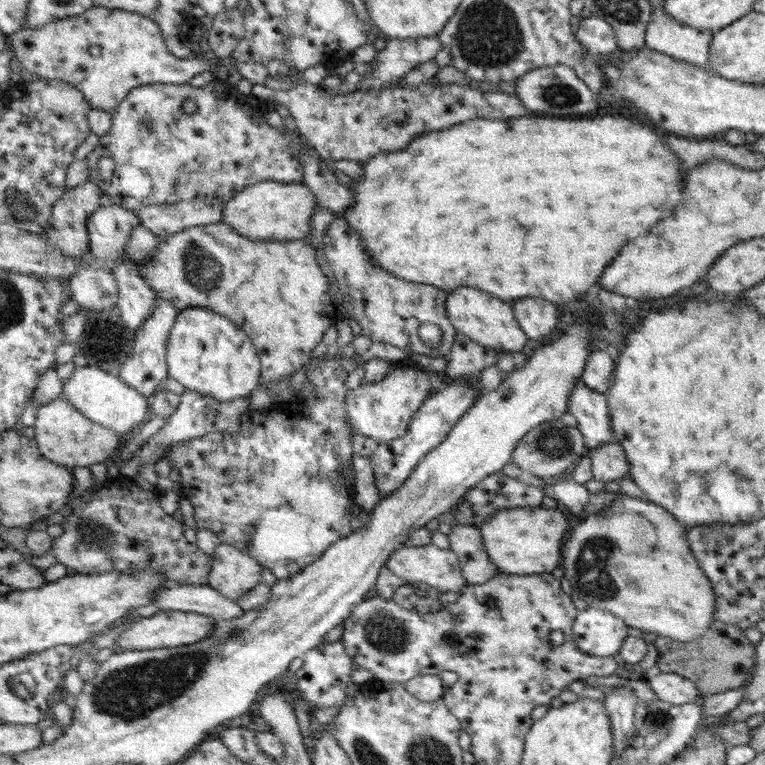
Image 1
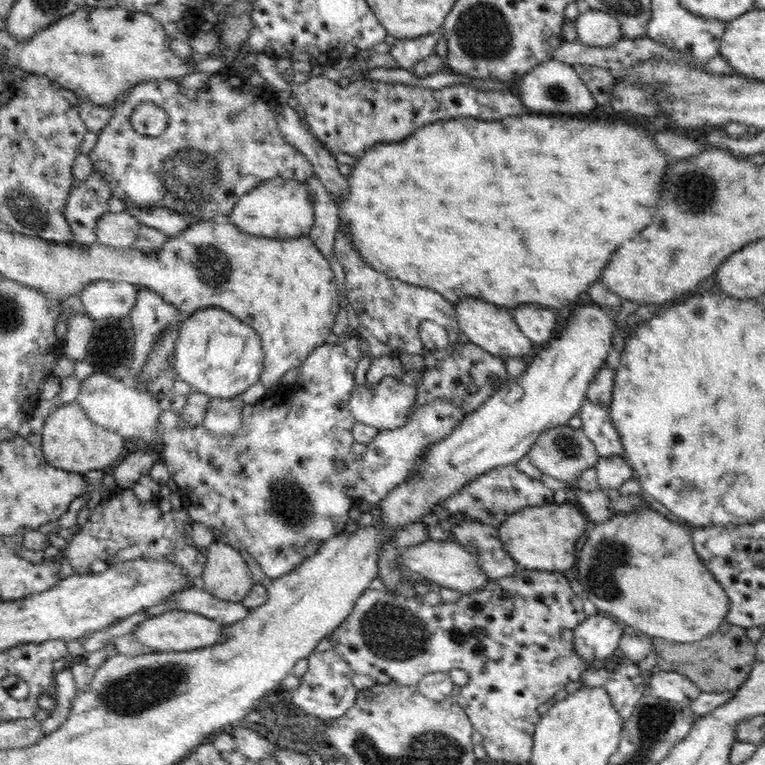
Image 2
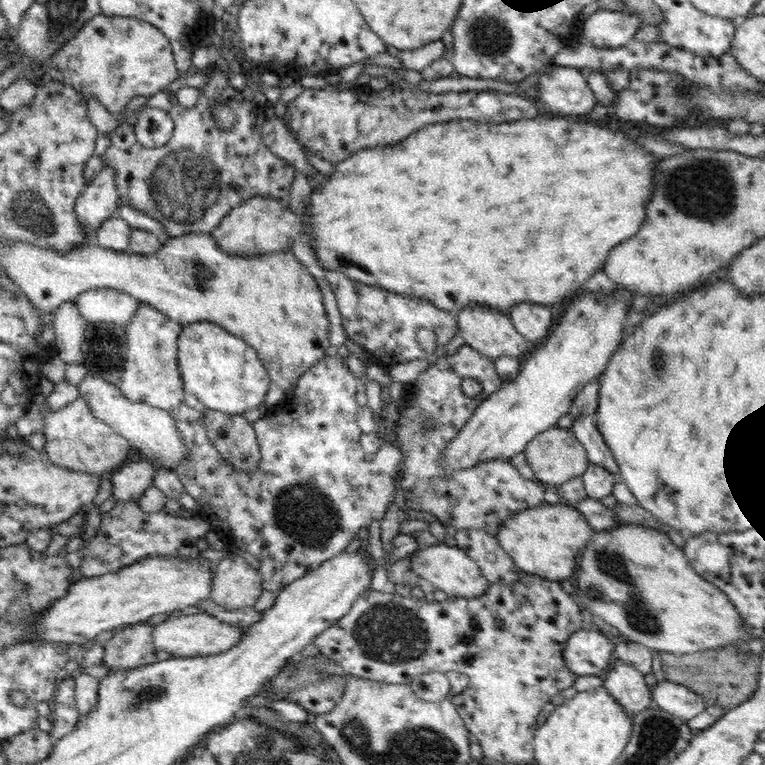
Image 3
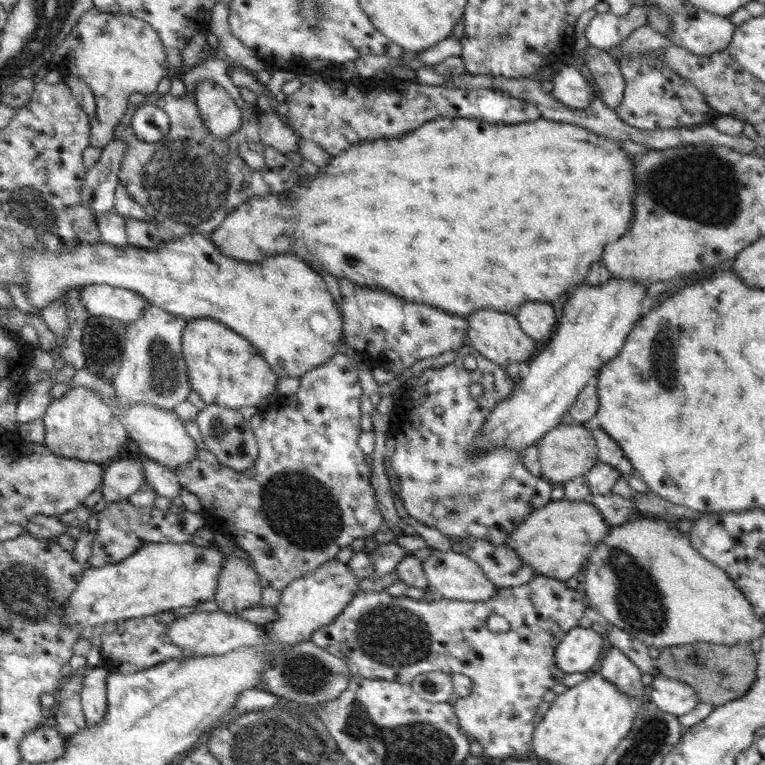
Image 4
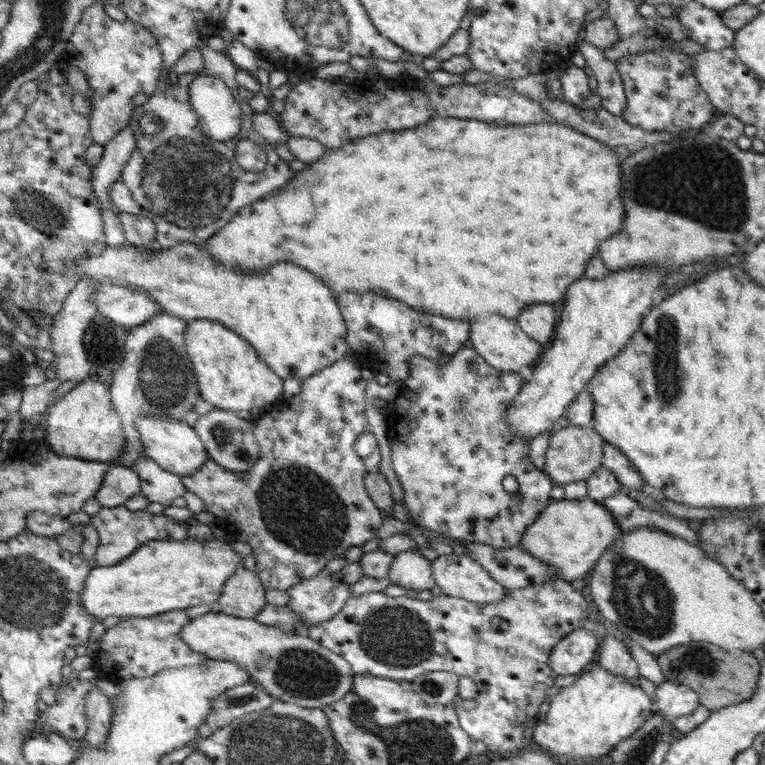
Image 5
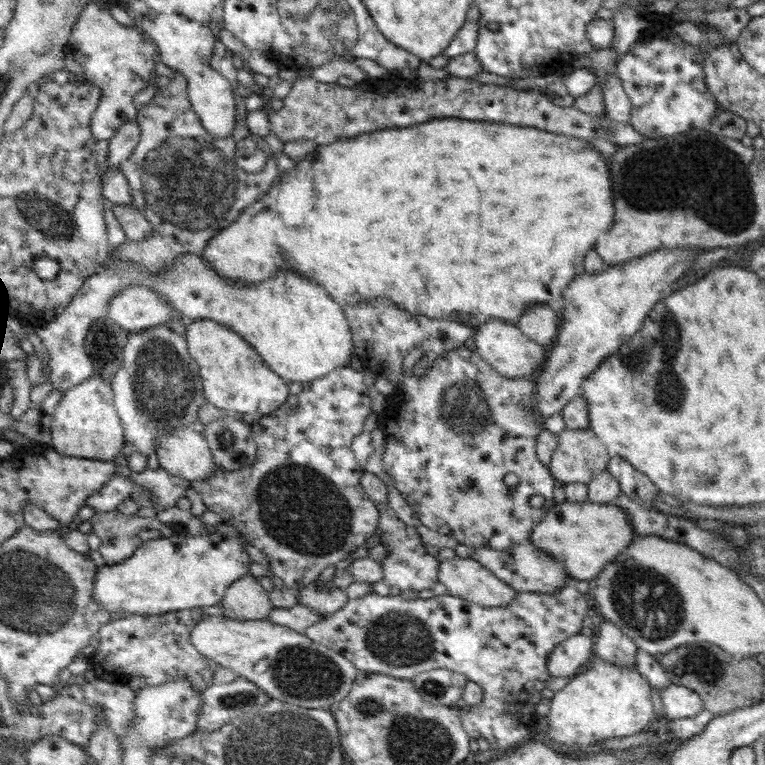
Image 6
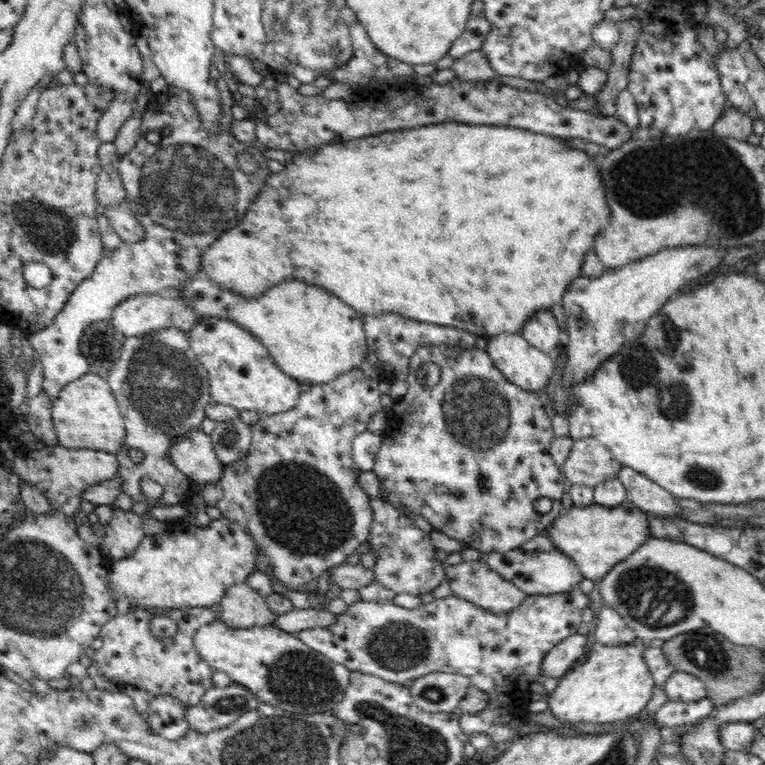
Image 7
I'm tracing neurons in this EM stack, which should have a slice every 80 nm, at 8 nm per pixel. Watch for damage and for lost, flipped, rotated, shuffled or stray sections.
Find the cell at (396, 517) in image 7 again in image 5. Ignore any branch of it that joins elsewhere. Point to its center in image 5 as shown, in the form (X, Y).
(413, 570)

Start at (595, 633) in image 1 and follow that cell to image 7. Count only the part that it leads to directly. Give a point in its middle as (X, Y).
(557, 662)

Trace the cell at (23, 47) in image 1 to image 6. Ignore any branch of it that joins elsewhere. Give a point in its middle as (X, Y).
(120, 58)

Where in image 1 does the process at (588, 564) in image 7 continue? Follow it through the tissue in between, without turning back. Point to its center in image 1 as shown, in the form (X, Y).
(523, 541)

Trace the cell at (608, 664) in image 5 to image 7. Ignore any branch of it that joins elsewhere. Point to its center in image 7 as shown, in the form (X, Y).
(609, 631)

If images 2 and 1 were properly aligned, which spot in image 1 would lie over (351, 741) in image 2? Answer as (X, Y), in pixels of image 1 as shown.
(346, 736)

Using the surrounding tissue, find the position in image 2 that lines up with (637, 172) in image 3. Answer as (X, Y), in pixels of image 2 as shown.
(632, 172)

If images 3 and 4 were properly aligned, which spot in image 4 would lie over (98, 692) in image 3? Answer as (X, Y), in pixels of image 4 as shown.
(103, 687)

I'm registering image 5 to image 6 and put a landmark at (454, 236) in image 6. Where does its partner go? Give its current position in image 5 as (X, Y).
(454, 236)

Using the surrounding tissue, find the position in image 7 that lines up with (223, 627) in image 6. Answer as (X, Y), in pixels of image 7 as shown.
(219, 629)

